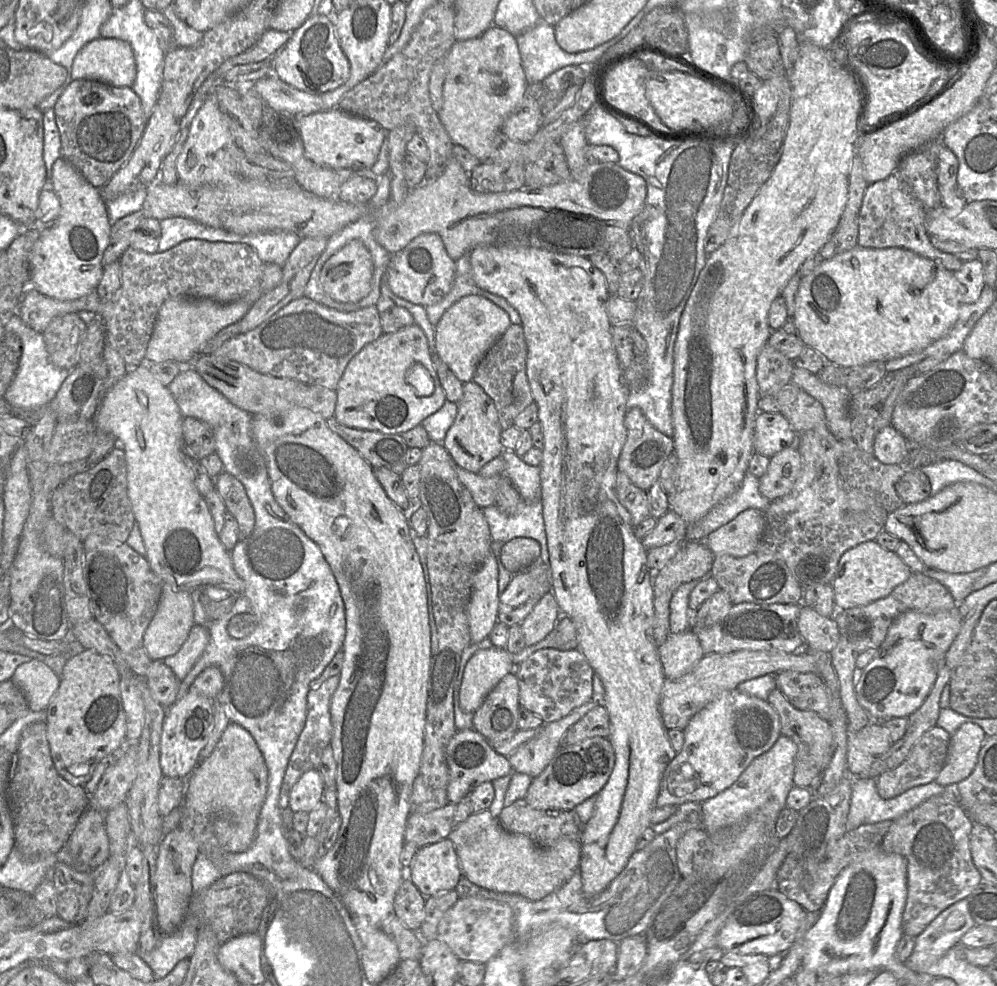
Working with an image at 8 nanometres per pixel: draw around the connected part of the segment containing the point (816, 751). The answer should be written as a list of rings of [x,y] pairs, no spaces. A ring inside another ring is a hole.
[[[778,688],[769,693],[767,701],[779,715],[781,734],[792,739],[797,746],[794,761],[794,786],[809,788],[831,760],[833,753],[832,728],[815,712],[795,708]]]

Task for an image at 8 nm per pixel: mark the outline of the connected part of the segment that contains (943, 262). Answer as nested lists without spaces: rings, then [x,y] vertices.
[[[897,172],[888,178],[869,184],[858,216],[858,245],[865,248],[904,248],[929,258],[950,271],[957,271],[963,261],[935,248],[925,226],[926,209],[901,180]]]

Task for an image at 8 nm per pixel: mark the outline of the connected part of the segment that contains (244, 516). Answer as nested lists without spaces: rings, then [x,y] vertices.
[[[223,470],[215,478],[215,489],[224,502],[226,510],[237,521],[238,538],[248,537],[253,531],[255,516],[244,486],[233,475]]]

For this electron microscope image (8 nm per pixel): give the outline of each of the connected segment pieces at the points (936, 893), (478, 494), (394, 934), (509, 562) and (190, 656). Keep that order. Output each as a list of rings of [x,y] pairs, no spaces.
[[[945,788],[938,796],[893,820],[881,849],[902,855],[907,861],[907,899],[902,915],[903,934],[916,937],[938,914],[967,898],[981,883],[970,851],[973,820],[961,805],[954,788]]]
[[[456,467],[457,476],[462,485],[470,492],[473,500],[480,508],[496,504],[496,492],[499,481],[505,475],[483,477],[478,473],[468,472],[461,467]]]
[[[395,914],[383,923],[382,928],[396,943],[401,960],[420,960],[424,941],[419,932],[408,929]]]
[[[518,537],[504,543],[499,560],[512,574],[526,569],[540,556],[539,543],[531,538]]]
[[[194,623],[178,652],[172,656],[165,657],[162,661],[173,670],[181,681],[202,655],[208,640],[208,629],[204,625]]]

